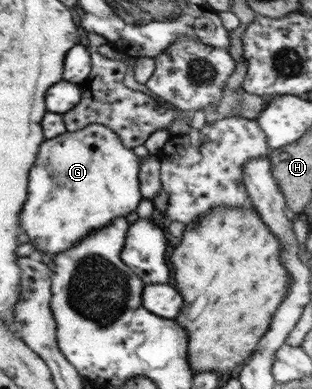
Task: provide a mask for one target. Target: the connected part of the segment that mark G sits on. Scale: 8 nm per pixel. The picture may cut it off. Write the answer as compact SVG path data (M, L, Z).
M91 124L85 129L46 139L31 166L28 195L20 212L20 231L27 234L29 244L35 245L36 255L50 261L60 252L75 247L94 230L105 228L116 218L135 211L143 199L138 180L141 162L132 149L123 146L113 130L103 125Z

